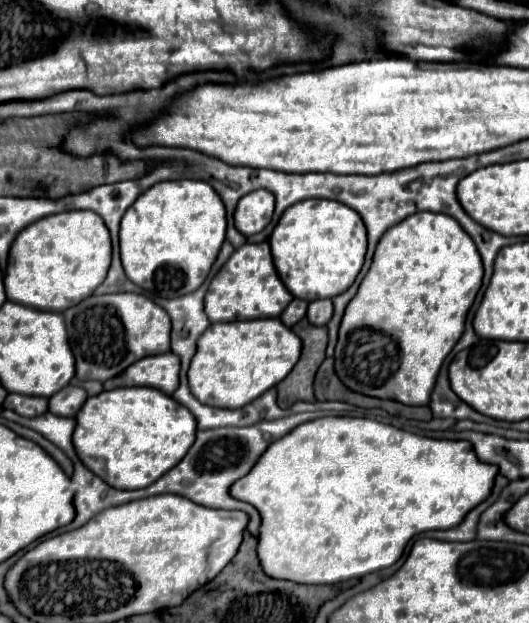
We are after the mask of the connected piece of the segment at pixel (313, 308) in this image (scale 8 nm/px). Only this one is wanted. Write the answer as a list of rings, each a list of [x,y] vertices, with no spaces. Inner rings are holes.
[[[314,300],[308,304],[308,312],[306,312],[306,318],[310,324],[314,326],[326,326],[332,318],[332,300]]]

